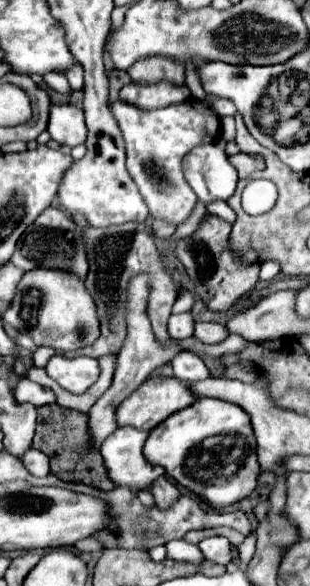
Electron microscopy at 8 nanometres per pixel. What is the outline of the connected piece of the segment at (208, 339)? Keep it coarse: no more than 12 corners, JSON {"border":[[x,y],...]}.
{"border":[[197,323],[195,335],[203,343],[219,343],[227,329],[219,323]]}

